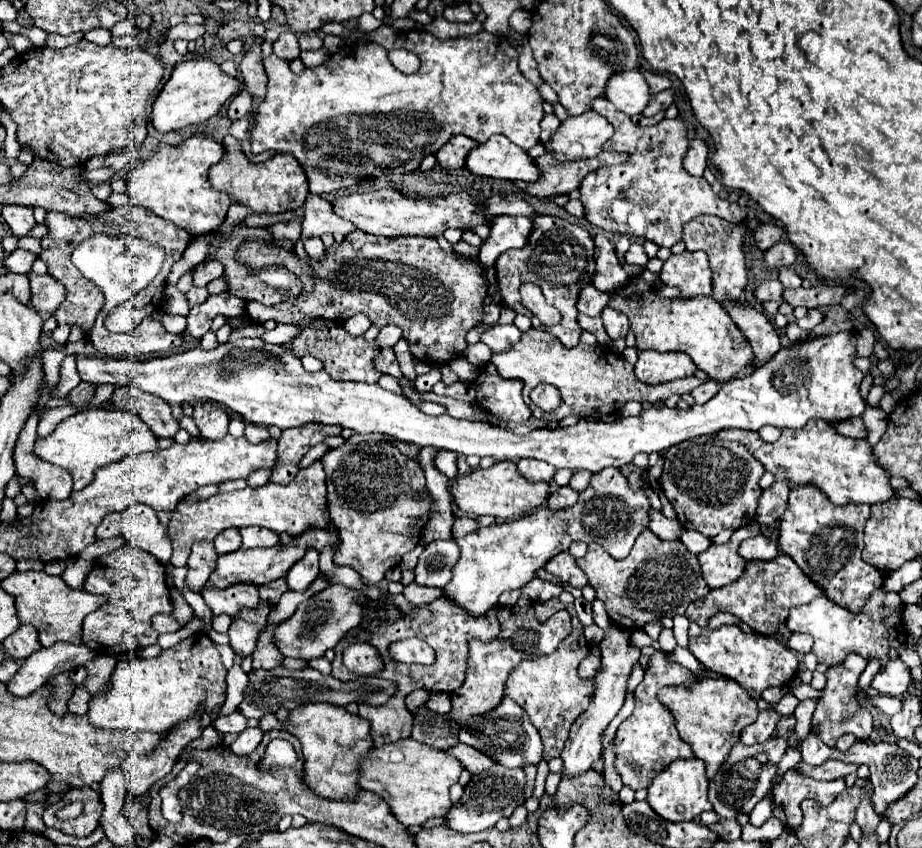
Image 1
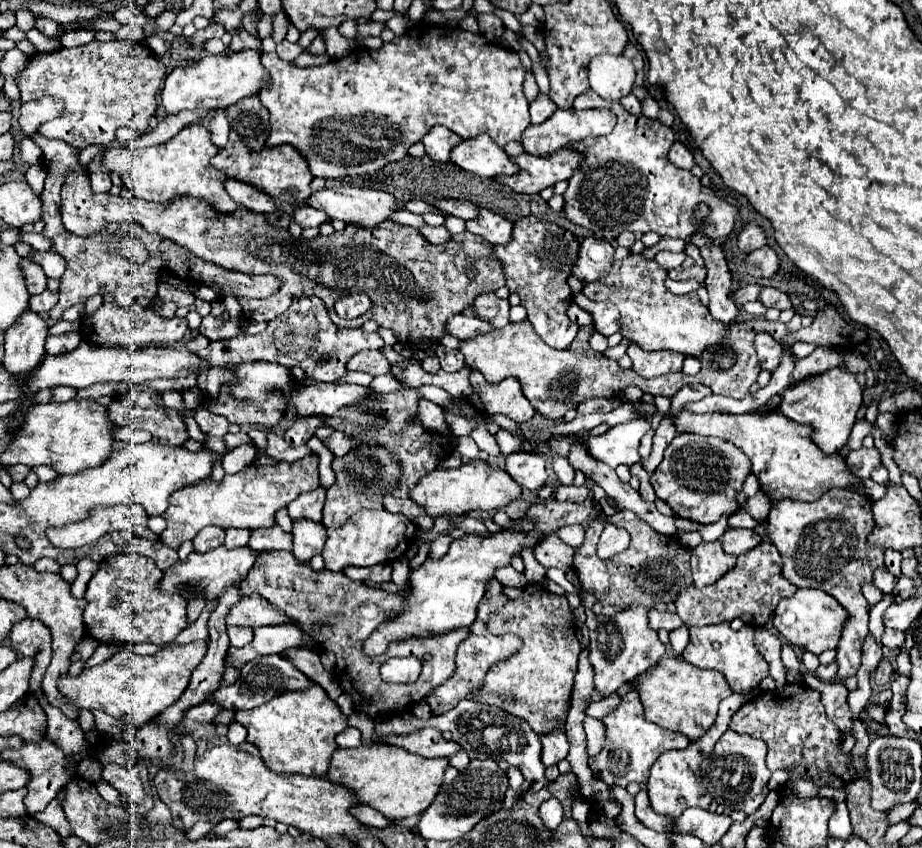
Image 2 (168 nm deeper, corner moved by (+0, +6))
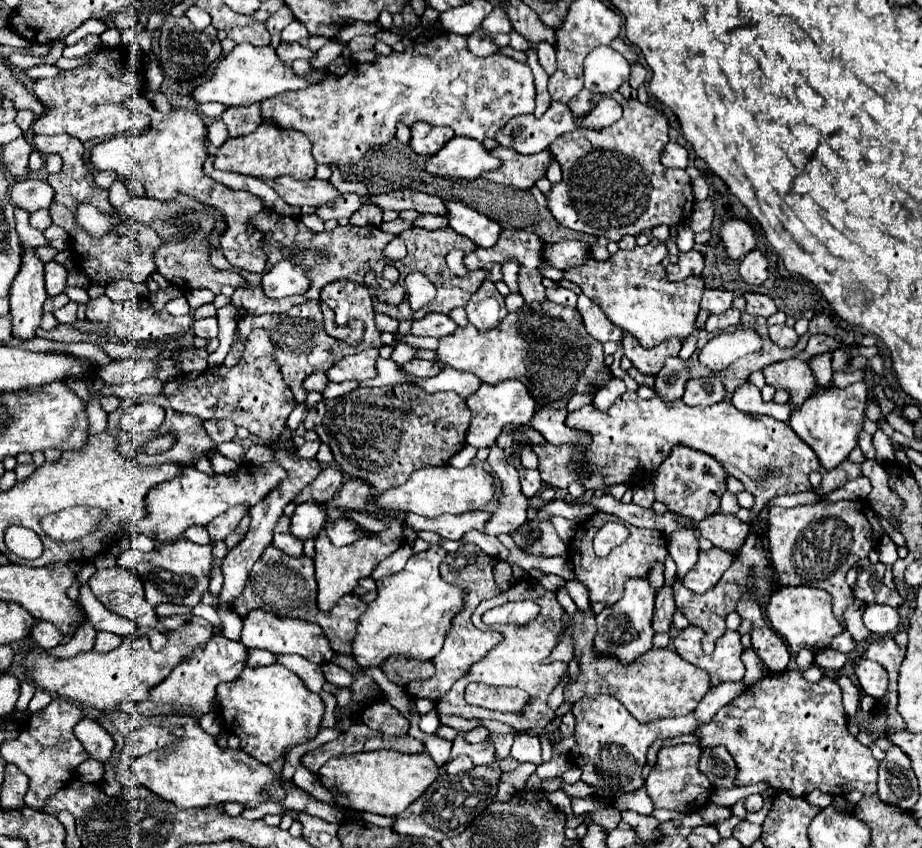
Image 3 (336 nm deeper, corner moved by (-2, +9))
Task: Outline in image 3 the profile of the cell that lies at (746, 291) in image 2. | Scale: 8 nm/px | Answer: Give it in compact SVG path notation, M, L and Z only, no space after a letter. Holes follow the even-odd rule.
M704 289L702 297L702 307L708 309L710 313L724 313L728 307L732 307L732 301L738 297L734 291L726 289Z

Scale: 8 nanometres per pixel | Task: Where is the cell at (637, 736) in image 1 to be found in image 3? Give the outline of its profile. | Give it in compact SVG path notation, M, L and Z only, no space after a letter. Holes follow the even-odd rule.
M720 683L712 687L704 696L704 701L700 701L698 709L686 717L668 717L652 723L636 721L618 699L612 699L612 695L586 695L572 707L578 733L578 743L570 751L572 763L582 769L582 781L594 787L610 791L640 789L644 785L642 767L646 765L646 753L654 741L664 741L678 735L694 735L697 728L708 723L720 707L730 703L744 689L744 683Z

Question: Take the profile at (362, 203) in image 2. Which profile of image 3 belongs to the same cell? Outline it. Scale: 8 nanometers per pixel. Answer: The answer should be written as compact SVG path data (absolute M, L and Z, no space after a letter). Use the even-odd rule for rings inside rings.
M280 177L268 181L270 187L276 189L276 193L290 205L310 205L310 207L320 207L332 199L336 199L336 195L342 195L330 181L320 181L320 179L310 179L310 181L296 181L292 177Z

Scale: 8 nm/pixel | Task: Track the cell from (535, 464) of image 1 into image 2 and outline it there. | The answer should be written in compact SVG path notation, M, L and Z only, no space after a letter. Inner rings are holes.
M526 452L508 454L504 470L514 478L516 484L528 490L538 490L546 482L544 460L538 454L526 454Z

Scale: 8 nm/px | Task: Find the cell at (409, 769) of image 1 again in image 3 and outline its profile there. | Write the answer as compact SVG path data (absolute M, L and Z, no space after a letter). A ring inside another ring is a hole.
M370 751L354 755L338 755L328 759L320 771L320 783L330 789L342 807L354 811L370 811L378 815L400 815L404 807L414 803L428 785L438 777L438 765L430 755L398 753L398 751Z

